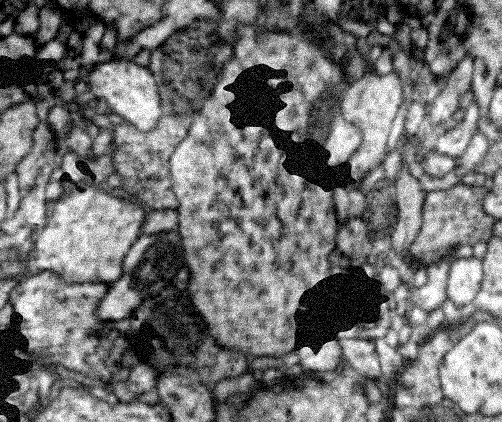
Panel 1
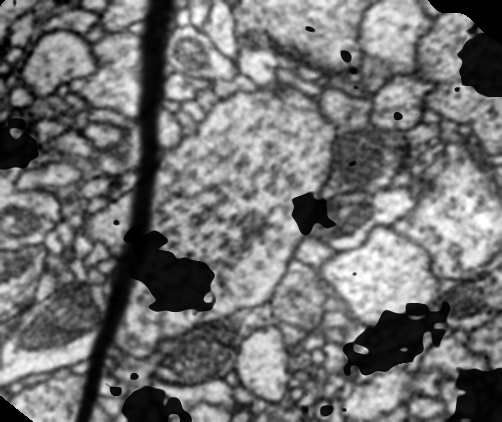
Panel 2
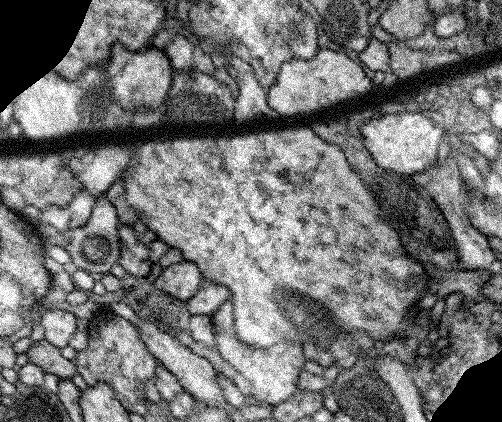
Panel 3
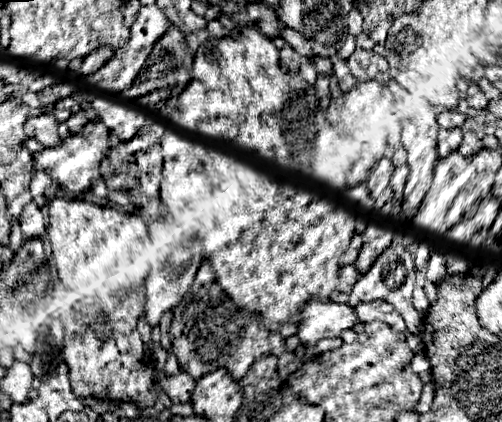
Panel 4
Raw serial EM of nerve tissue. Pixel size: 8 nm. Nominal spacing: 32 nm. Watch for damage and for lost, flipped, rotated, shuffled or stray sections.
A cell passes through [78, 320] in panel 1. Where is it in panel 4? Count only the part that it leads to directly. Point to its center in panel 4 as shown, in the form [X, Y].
[104, 353]

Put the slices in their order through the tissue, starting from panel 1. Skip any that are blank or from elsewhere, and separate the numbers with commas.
1, 2, 3, 4

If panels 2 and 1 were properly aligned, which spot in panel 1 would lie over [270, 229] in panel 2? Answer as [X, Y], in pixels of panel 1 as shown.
[211, 219]

